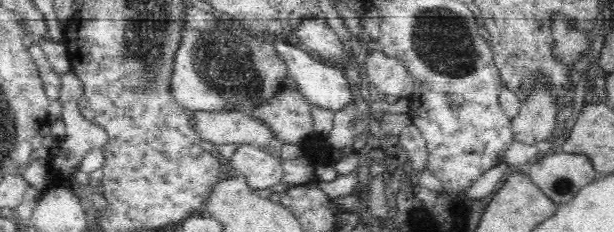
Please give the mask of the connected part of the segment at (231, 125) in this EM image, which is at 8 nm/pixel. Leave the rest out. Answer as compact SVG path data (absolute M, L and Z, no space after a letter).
M196 111L191 115L198 137L212 144L238 143L260 147L269 145L275 137L272 130L248 113Z

